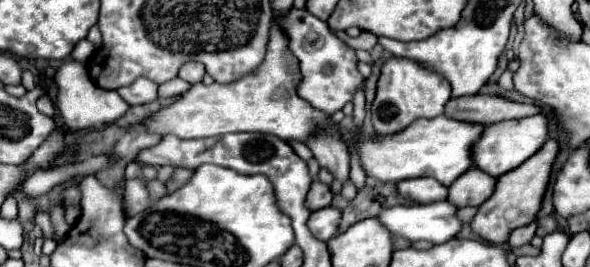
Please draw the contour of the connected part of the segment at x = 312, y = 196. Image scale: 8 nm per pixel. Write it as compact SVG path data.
M315 180L315 182L311 184L309 194L307 194L307 206L309 206L311 210L319 210L319 208L329 206L329 204L331 204L331 200L333 200L331 188L329 188L327 184L323 184L323 182Z

